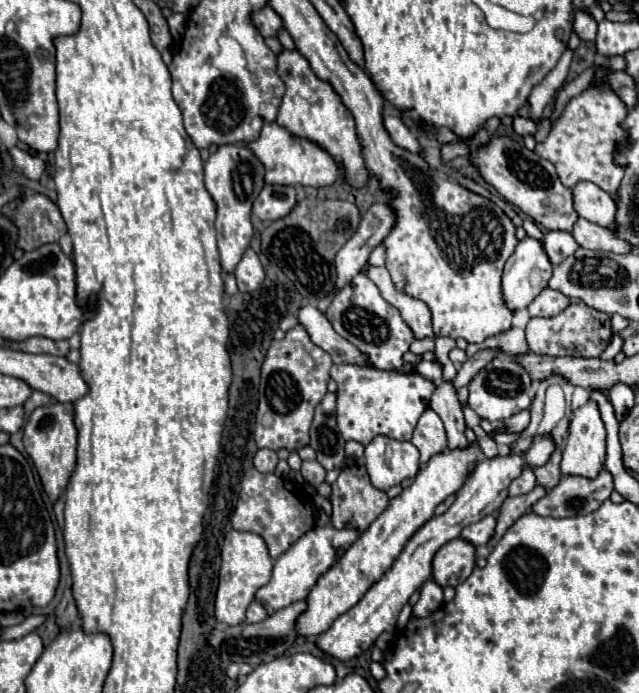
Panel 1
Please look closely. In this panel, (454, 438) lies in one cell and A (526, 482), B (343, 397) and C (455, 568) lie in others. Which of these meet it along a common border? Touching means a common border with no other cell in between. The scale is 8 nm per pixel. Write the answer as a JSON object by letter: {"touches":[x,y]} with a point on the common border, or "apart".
{"A":"apart","B":{"touches":[431,396]},"C":"apart"}

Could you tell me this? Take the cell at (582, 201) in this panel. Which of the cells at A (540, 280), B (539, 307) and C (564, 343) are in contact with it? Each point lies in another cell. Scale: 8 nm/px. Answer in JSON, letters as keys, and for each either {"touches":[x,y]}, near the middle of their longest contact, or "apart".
{"A":"apart","B":"apart","C":"apart"}

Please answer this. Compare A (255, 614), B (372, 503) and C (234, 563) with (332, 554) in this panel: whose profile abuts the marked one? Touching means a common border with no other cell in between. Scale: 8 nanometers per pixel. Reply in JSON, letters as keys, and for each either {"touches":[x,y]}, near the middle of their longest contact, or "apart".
{"A":{"touches":[263,605]},"B":{"touches":[345,526]},"C":{"touches":[267,582]}}

